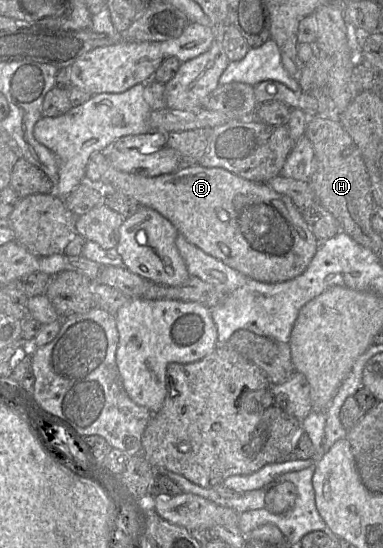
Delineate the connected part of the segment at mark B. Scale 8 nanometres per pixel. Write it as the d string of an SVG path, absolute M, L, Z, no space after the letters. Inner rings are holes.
M98 152L89 158L85 169L85 181L96 187L110 186L117 193L137 201L141 207L157 211L172 223L187 242L260 282L281 283L295 278L304 272L319 248L320 242L289 197L275 192L266 183L244 179L222 168L181 165L173 173L143 177L115 169L109 163L106 152Z

